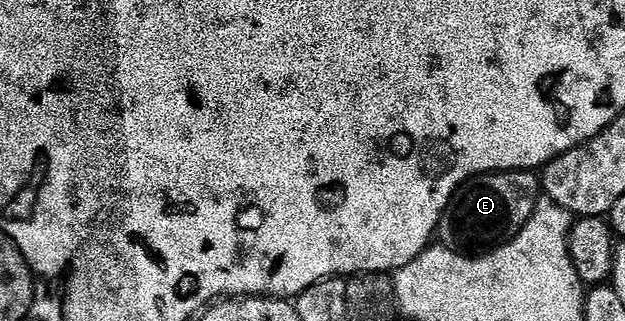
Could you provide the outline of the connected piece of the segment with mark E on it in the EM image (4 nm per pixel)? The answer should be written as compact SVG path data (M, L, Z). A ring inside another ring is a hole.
M499 170L496 174L481 174L477 178L468 178L453 193L447 208L442 212L436 237L440 245L447 250L454 250L456 254L480 256L488 254L490 250L498 250L525 227L527 220L531 220L542 194L540 177L527 170Z

